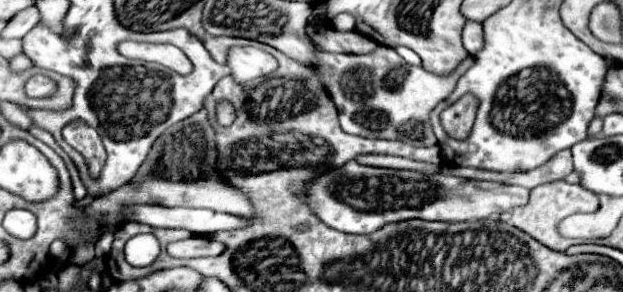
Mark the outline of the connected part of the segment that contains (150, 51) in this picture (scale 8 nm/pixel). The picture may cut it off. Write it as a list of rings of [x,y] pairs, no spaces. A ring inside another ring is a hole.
[[[125,41],[119,45],[119,52],[130,59],[165,65],[181,75],[189,74],[193,70],[189,57],[185,57],[185,53],[181,53],[177,47],[173,47],[171,44],[149,45],[143,43],[133,46],[133,43]]]

